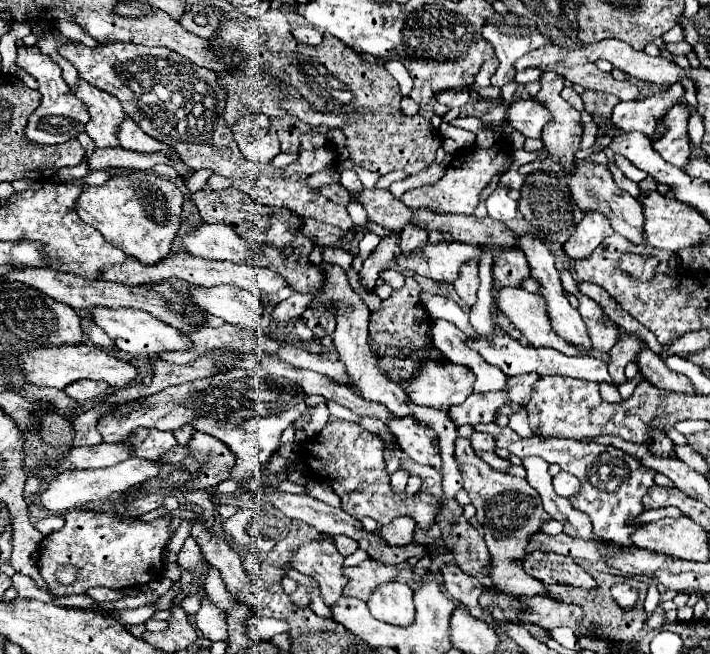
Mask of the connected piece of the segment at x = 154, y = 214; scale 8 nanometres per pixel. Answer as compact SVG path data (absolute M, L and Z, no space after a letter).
M127 171L127 175L111 175L111 179L99 187L81 185L81 197L77 199L77 213L79 217L93 225L109 243L117 245L127 255L137 257L141 263L157 263L161 261L169 251L173 237L181 223L181 203L183 193L179 187L167 179L161 179L159 175L151 171Z

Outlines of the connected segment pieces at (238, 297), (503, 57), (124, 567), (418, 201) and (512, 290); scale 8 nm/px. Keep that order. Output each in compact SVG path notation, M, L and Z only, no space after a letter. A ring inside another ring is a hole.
M219 285L219 287L199 287L189 289L193 301L203 307L213 317L219 317L227 323L235 323L239 327L255 329L255 319L263 315L263 307L257 295L233 287L233 285Z
M495 13L483 27L483 37L495 47L495 55L501 61L495 75L491 77L493 87L503 87L515 77L513 63L525 53L549 45L551 39L539 33L539 29L527 29L519 25L513 15Z
M71 509L63 515L65 525L47 535L41 541L39 551L39 573L47 583L47 591L53 597L69 597L85 593L89 587L105 585L113 589L127 589L147 585L161 575L163 569L163 549L169 541L169 521L167 519L127 519L113 511L91 511L91 509ZM63 563L79 567L79 577L75 585L63 587L55 581L55 569Z
M495 141L493 147L487 147L487 149L481 149L477 145L459 149L455 153L453 161L447 165L445 175L435 185L425 185L419 189L413 189L413 191L405 193L401 201L405 205L411 206L409 209L425 207L439 215L447 215L447 213L473 215L483 189L491 183L491 179L495 175L503 175L505 171L509 171L511 165L513 165L513 155L509 151L509 143L505 143L505 141Z
M505 287L499 291L497 299L495 299L497 307L511 319L511 323L527 337L527 341L531 345L537 345L537 347L551 347L551 349L557 349L559 353L563 355L573 355L573 357L585 357L585 355L591 355L595 359L601 359L605 363L611 361L611 355L605 353L605 351L599 351L599 349L589 349L589 353L585 353L585 349L577 349L577 345L569 345L567 341L561 341L561 337L557 337L557 333L553 331L551 323L549 323L549 313L545 309L545 299L541 295L535 295L535 293L529 293L521 287Z

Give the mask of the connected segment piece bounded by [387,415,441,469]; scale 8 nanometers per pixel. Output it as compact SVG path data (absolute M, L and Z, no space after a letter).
M413 415L389 417L389 429L395 433L401 449L417 463L441 467L439 459L439 439L437 433L423 421L417 421Z

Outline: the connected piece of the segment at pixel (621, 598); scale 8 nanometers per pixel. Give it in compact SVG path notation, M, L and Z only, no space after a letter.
M627 583L613 585L611 595L617 601L617 605L621 605L621 609L633 609L633 603L637 603L637 599L639 599L639 591L629 587Z

